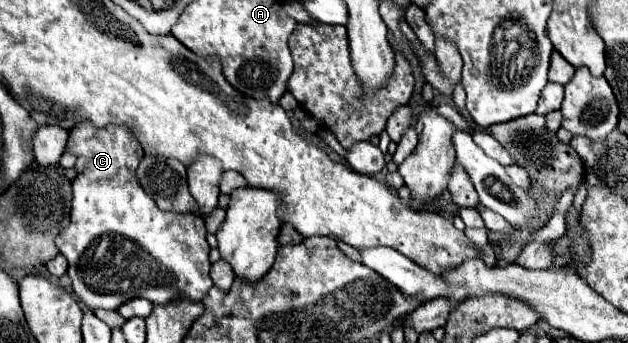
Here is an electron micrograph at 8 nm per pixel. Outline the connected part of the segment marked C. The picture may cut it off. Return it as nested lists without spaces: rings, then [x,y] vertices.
[[[83,121],[83,125],[75,125],[73,131],[69,131],[69,143],[67,143],[67,149],[73,151],[77,155],[77,163],[75,163],[75,169],[79,171],[75,181],[73,181],[73,205],[71,205],[71,223],[69,227],[65,227],[57,237],[55,237],[55,245],[57,249],[67,257],[69,261],[69,279],[71,279],[71,287],[73,287],[73,293],[89,307],[89,309],[107,309],[107,311],[117,311],[119,305],[135,299],[135,297],[143,297],[147,301],[151,301],[153,305],[167,305],[167,303],[173,303],[173,301],[179,301],[179,299],[189,299],[193,303],[201,303],[203,297],[209,293],[209,289],[213,287],[213,281],[209,277],[209,243],[205,239],[205,221],[195,215],[195,213],[173,213],[173,211],[161,211],[155,201],[143,191],[143,187],[139,185],[137,177],[135,177],[135,169],[139,165],[139,161],[143,159],[143,149],[139,145],[139,141],[131,135],[131,131],[125,127],[125,125],[109,125],[109,127],[103,127],[103,129],[97,129],[93,127],[89,121]]]

